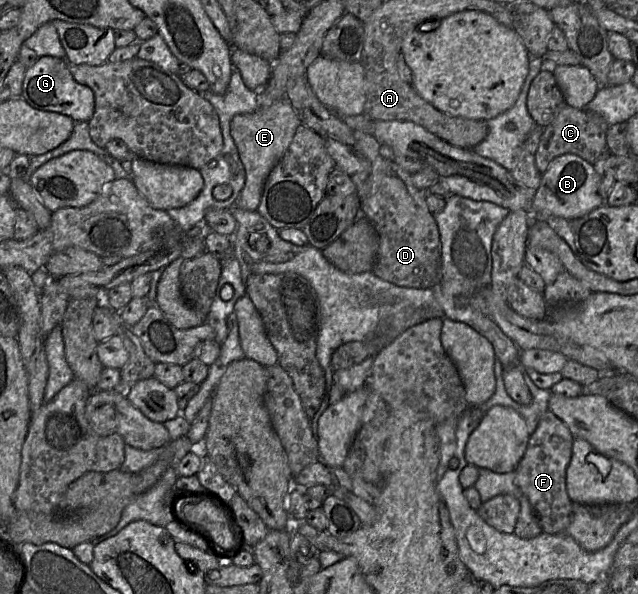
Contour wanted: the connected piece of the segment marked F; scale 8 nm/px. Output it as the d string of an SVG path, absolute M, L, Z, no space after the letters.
M549 409L541 416L536 430L530 434L525 454L515 469L515 484L528 498L534 515L542 529L542 533L565 533L571 521L573 503L566 489L566 471L572 456L575 437L568 426Z

